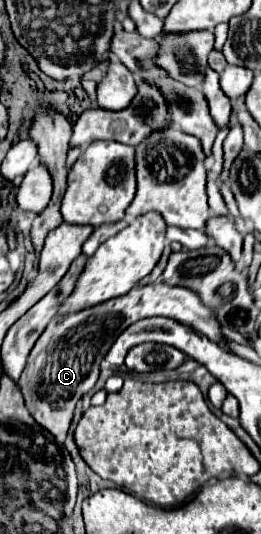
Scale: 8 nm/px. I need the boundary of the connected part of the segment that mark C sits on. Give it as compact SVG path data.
M164 283L136 287L116 301L96 305L96 309L84 309L84 313L74 313L72 317L60 321L60 325L56 325L56 321L50 321L36 341L28 363L18 379L18 385L22 387L26 399L26 407L36 423L58 439L66 437L74 407L80 397L96 385L100 361L108 353L110 345L126 327L146 317L170 317L206 337L212 337L212 341L216 343L220 343L222 339L218 321L210 317L210 309L202 305L200 297L194 291L184 287L170 287Z

